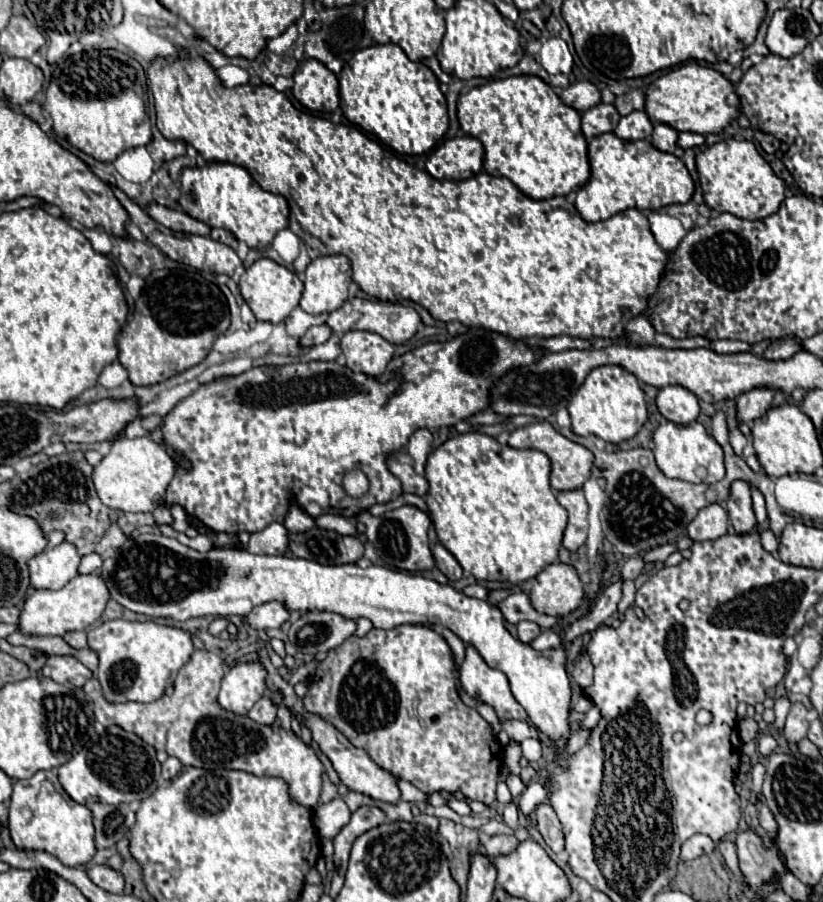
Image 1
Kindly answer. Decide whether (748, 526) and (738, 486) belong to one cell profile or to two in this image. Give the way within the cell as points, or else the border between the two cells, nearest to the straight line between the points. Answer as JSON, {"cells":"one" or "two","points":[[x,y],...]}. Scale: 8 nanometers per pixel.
{"cells":"one","points":[[743,506]]}

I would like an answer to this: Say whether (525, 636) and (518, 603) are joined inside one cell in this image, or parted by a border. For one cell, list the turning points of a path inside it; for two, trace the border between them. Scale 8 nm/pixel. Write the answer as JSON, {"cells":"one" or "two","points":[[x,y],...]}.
{"cells":"two","points":[[517,625],[519,621],[527,620],[536,623],[542,630]]}

